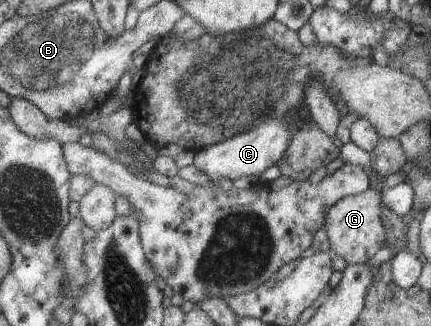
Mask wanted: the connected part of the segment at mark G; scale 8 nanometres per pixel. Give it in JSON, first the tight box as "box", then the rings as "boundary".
{"box":[324,184,386,265],"boundary":[[[373,184],[356,195],[347,195],[334,202],[324,217],[324,228],[330,244],[329,253],[341,256],[347,265],[363,264],[386,244],[383,223],[380,219],[382,196]]]}

